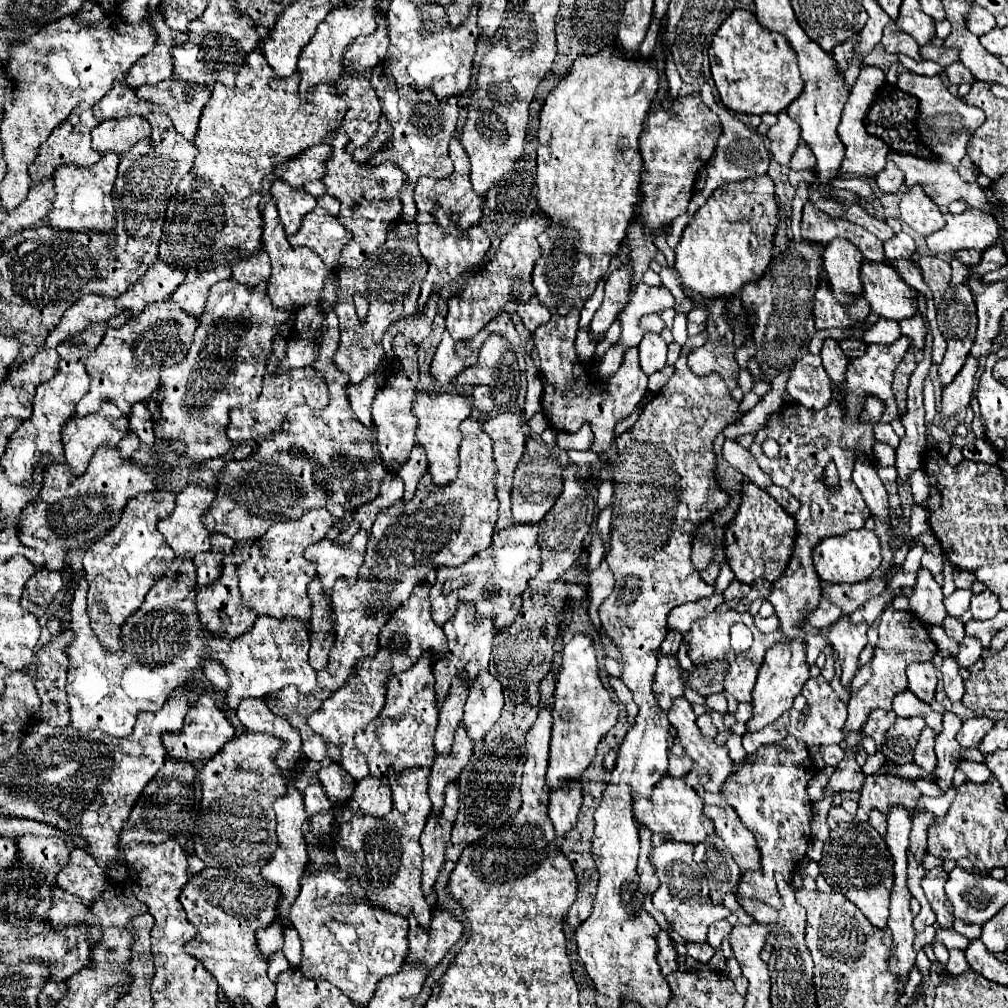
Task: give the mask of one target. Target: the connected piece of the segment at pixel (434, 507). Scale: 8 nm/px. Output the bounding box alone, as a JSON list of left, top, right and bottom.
[266,419,500,761]

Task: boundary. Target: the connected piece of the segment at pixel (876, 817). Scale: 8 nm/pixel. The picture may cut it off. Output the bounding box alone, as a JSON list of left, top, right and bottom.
[868,811,886,839]

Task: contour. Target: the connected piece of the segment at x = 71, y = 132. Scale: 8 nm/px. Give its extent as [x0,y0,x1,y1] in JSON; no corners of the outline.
[28,103,100,181]

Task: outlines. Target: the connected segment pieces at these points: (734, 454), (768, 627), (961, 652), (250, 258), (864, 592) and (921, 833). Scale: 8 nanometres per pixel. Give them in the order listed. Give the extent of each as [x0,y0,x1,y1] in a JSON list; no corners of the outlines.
[[722,441,772,489],[754,615,778,633],[956,635,982,669],[232,249,270,287],[824,577,888,613],[910,811,936,863]]

